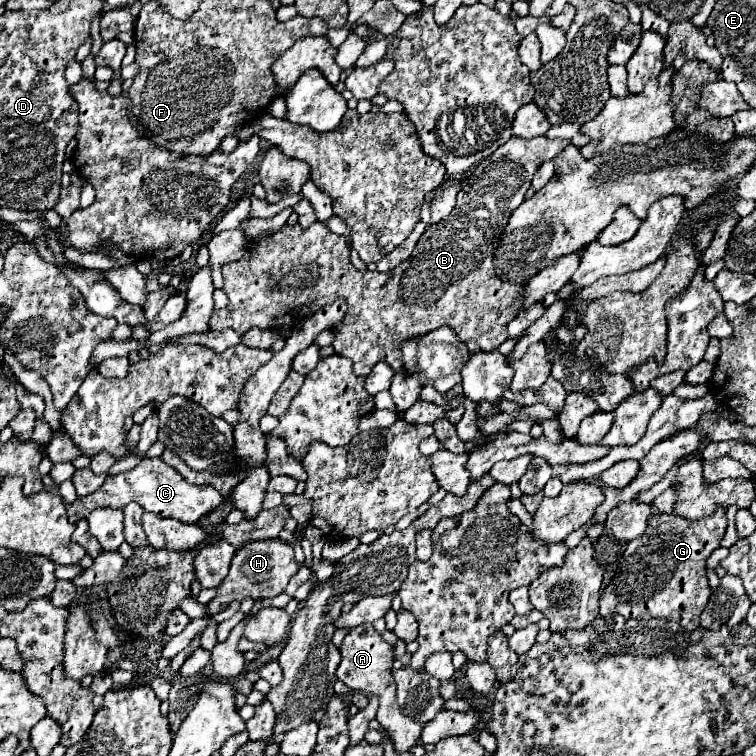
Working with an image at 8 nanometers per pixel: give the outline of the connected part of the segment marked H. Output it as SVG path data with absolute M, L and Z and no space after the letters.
M256 540L256 542L246 542L234 552L228 576L216 586L216 598L212 598L204 608L210 616L218 614L224 604L230 604L234 600L244 600L244 598L272 598L284 592L290 576L298 572L298 564L294 560L294 550L290 544L282 540Z

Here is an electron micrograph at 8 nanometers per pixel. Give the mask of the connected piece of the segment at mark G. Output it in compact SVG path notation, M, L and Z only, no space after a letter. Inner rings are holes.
M718 506L702 520L684 520L676 514L656 514L648 520L642 536L628 542L620 568L610 584L600 592L598 614L620 614L624 618L650 620L668 618L672 612L680 614L680 626L688 632L700 626L700 612L710 598L706 580L706 558L720 546L726 532L726 514Z

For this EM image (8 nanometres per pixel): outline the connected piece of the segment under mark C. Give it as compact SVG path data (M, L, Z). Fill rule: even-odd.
M144 458L136 468L122 472L118 476L108 476L104 486L96 492L78 498L74 504L68 506L68 518L72 524L88 518L88 514L96 508L124 508L128 502L138 502L146 512L158 514L162 518L176 518L188 524L196 524L206 518L212 510L220 508L226 498L214 486L196 486L184 480L172 466L168 466L162 458Z

